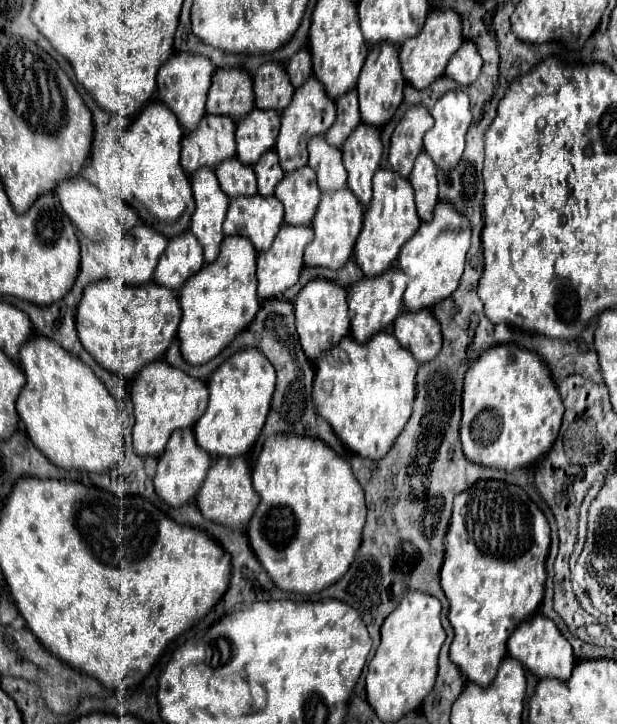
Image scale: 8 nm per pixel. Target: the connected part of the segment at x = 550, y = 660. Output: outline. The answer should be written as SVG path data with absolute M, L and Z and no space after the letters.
M535 614L529 620L521 622L521 626L517 626L517 630L511 634L507 642L507 652L511 658L517 658L537 678L557 678L561 682L567 682L575 666L575 654L567 638L557 630L555 622L545 618L543 614Z

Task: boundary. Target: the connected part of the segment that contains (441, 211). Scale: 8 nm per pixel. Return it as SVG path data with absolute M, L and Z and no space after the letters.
M439 202L433 212L431 222L423 222L417 234L401 248L399 266L411 278L405 290L405 308L423 310L433 308L447 296L451 296L461 280L465 268L465 254L471 244L469 220L459 214L453 206Z

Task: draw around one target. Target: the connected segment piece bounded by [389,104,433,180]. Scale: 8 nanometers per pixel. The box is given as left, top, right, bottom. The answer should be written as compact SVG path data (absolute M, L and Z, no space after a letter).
M413 106L399 120L389 148L391 170L401 178L409 178L415 158L423 150L423 134L433 126L433 118L425 106Z

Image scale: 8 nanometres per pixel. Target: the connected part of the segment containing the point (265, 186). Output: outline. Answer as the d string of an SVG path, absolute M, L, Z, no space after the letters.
M271 150L269 154L265 154L265 158L261 158L261 162L257 162L257 166L253 166L255 174L257 174L257 186L259 186L259 194L263 196L273 196L275 186L281 182L281 178L285 176L283 168L279 166L277 154Z

